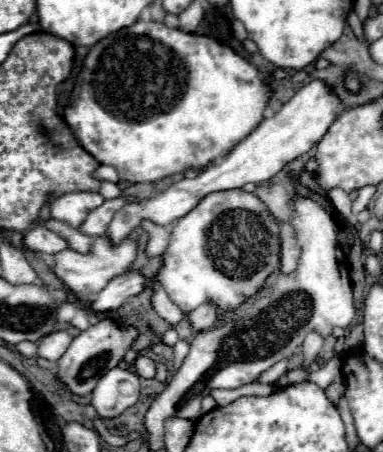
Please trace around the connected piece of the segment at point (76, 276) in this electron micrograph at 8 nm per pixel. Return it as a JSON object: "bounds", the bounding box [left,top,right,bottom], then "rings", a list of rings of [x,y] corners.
{"bounds":[53,236,139,294],"rings":[[[99,236],[99,238],[93,240],[93,252],[81,254],[81,252],[69,248],[69,250],[63,250],[63,252],[55,254],[53,256],[55,274],[71,290],[79,290],[81,294],[91,294],[93,290],[103,290],[105,284],[109,280],[113,280],[113,276],[119,276],[119,274],[127,272],[129,266],[137,258],[137,248],[139,248],[139,242],[135,238],[131,238],[131,236],[121,240],[121,244],[109,244],[109,240],[105,240],[105,236]]]}

